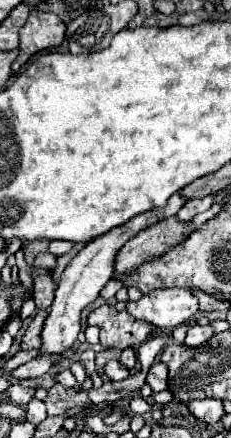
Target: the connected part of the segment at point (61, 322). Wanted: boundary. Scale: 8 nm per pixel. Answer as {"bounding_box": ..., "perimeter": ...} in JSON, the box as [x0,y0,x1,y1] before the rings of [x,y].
{"bounding_box":[41,193,185,353],"perimeter":[[[181,193],[173,195],[165,207],[161,209],[153,209],[141,215],[135,215],[133,219],[129,219],[129,223],[123,223],[121,227],[115,227],[113,231],[107,231],[105,235],[89,241],[77,255],[75,259],[67,265],[67,269],[63,271],[57,291],[55,291],[55,301],[53,307],[49,309],[49,317],[45,321],[43,327],[43,345],[41,345],[41,353],[61,353],[69,347],[73,347],[79,331],[81,331],[81,311],[93,303],[99,295],[99,291],[107,285],[107,281],[113,277],[115,271],[115,255],[117,251],[131,239],[135,237],[139,231],[159,223],[161,219],[167,219],[169,215],[175,215],[179,211],[179,207],[185,205],[185,199],[181,199]]]}

